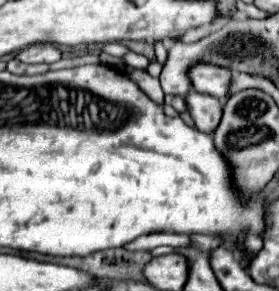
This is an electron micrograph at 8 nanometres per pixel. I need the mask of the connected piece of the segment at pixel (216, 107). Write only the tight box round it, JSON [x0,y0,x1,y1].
[186,90,222,134]

